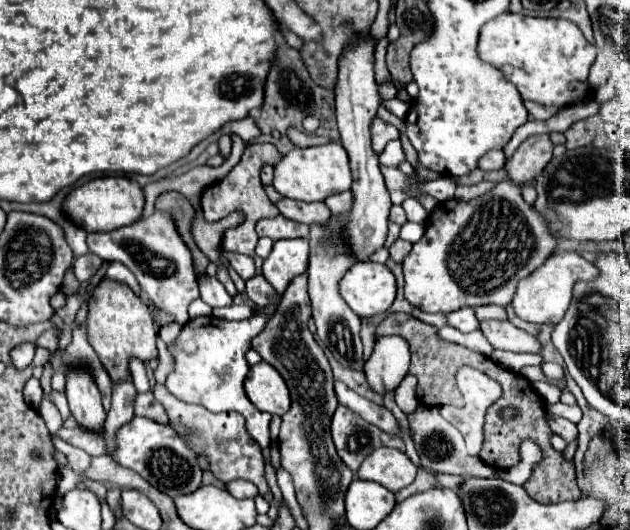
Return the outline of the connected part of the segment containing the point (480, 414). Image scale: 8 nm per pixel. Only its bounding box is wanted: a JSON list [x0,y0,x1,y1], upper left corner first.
[438,367,502,455]

